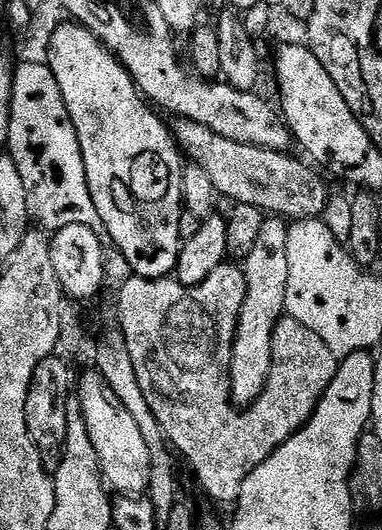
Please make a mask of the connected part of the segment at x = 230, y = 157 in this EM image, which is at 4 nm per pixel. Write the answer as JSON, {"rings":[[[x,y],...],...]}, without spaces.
{"rings":[[[179,119],[175,124],[172,131],[179,149],[193,163],[204,168],[219,197],[227,196],[234,204],[256,206],[263,213],[277,214],[290,222],[321,217],[326,209],[326,184],[318,177],[319,169],[305,159],[297,160],[290,152],[220,138],[220,134],[208,130],[208,126],[200,126],[200,122]]]}

